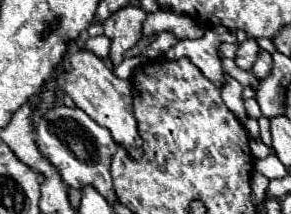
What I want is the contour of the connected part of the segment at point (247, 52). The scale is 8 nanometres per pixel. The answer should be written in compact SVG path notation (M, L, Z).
M247 38L243 44L239 44L235 62L237 62L237 66L243 68L243 70L251 70L253 62L257 60L257 54L259 54L259 46L257 46L257 42L251 40L251 38Z

